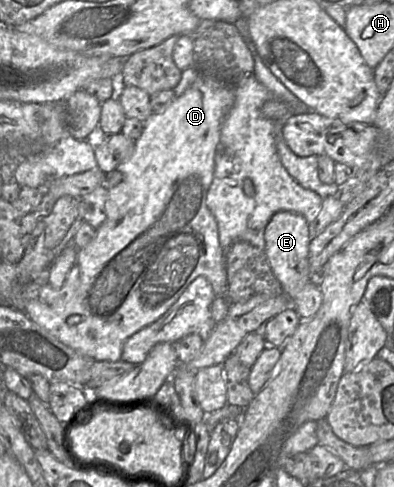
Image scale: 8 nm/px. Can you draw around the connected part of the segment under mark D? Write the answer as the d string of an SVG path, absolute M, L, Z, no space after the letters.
M200 73L166 109L148 117L141 136L135 140L133 154L106 174L106 219L96 229L94 239L78 249L79 288L63 306L50 306L39 298L31 300L25 312L34 323L93 361L116 362L121 359L126 340L159 319L196 277L204 276L216 296L226 296L225 251L219 243L217 222L206 198L213 179L221 125L234 101L233 85Z

